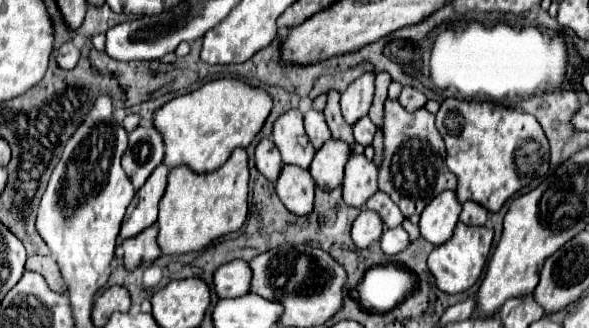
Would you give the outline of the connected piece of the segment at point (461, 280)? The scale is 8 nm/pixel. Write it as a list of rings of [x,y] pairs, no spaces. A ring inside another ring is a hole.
[[[457,224],[453,236],[445,244],[433,248],[433,252],[429,254],[427,266],[435,278],[435,286],[447,294],[459,294],[471,288],[485,268],[485,262],[491,254],[491,244],[493,244],[493,228],[489,226],[467,228],[465,224]]]

